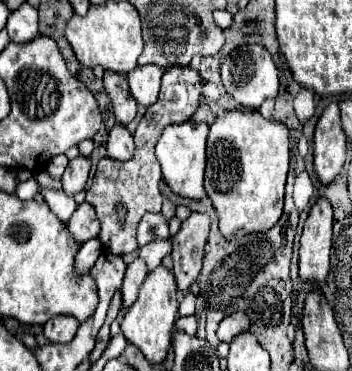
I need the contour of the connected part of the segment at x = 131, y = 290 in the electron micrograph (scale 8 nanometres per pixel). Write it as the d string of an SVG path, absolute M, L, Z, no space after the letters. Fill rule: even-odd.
M135 258L131 264L127 264L127 272L125 272L123 286L121 286L121 294L123 294L123 308L121 308L119 316L117 316L117 320L111 324L111 334L113 334L113 336L119 332L119 324L121 324L123 316L125 316L125 312L131 308L133 300L137 298L137 290L139 290L139 286L143 284L145 276L147 276L147 266L143 264L143 260L141 260L141 258Z

